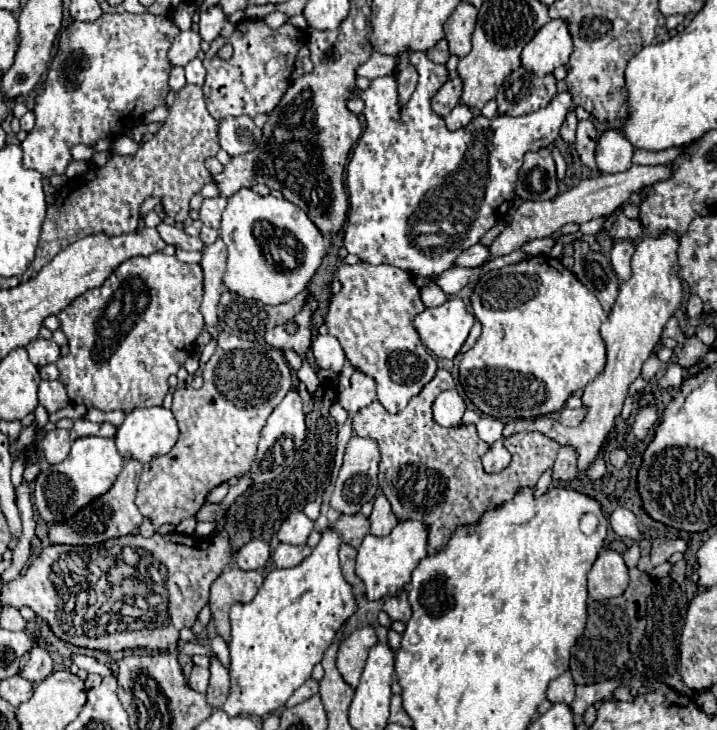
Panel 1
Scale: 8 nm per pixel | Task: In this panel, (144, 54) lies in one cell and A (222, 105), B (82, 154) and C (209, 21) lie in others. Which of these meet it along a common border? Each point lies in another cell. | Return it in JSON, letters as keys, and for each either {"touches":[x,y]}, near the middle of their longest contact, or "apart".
{"A":"apart","B":{"touches":[76,145]},"C":"apart"}

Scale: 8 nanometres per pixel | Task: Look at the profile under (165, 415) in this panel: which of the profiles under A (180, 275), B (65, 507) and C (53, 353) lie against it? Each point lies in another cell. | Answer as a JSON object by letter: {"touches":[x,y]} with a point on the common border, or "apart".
{"A":{"touches":[144,407]},"B":{"touches":[118,451]},"C":"apart"}

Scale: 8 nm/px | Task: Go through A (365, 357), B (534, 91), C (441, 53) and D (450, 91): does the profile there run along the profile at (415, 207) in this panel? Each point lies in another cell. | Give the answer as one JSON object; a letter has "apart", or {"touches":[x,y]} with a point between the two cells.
{"A":{"touches":[391,265]},"B":{"touches":[528,113]},"C":{"touches":[433,61]},"D":{"touches":[432,97]}}

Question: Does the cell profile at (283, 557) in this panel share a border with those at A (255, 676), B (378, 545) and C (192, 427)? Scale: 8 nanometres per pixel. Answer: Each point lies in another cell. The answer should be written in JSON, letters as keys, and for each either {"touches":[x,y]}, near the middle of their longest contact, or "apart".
{"A":{"touches":[294,565]},"B":"apart","C":"apart"}

